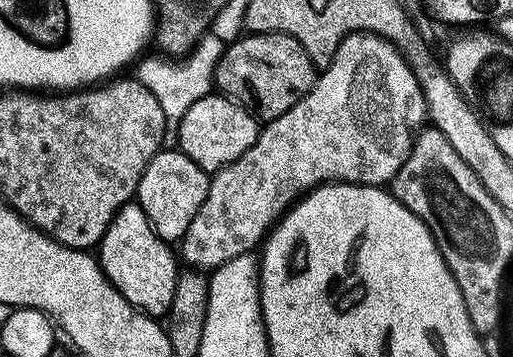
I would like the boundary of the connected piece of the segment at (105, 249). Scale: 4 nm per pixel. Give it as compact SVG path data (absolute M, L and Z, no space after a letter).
M127 204L115 214L100 243L100 265L110 283L138 310L151 316L170 313L179 263L169 245L159 238L144 212L136 204Z

